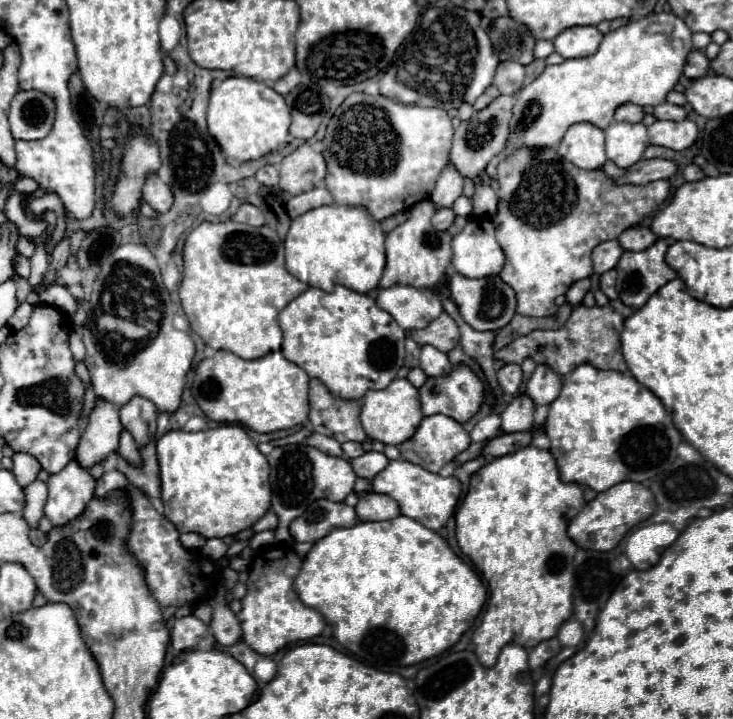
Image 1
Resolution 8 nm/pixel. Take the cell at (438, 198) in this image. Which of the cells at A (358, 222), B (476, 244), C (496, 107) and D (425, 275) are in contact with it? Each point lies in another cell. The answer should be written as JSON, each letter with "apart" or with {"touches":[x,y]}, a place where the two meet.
{"A":"apart","B":"apart","C":{"touches":[457,170]},"D":{"touches":[432,203]}}

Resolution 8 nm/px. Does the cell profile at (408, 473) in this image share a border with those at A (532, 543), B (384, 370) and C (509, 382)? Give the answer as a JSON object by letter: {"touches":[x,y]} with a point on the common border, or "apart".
{"A":{"touches":[457,506]},"B":"apart","C":"apart"}

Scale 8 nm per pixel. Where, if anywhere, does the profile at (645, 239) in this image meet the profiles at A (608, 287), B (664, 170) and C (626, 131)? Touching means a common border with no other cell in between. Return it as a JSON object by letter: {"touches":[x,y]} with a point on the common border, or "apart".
{"A":"apart","B":"apart","C":"apart"}

